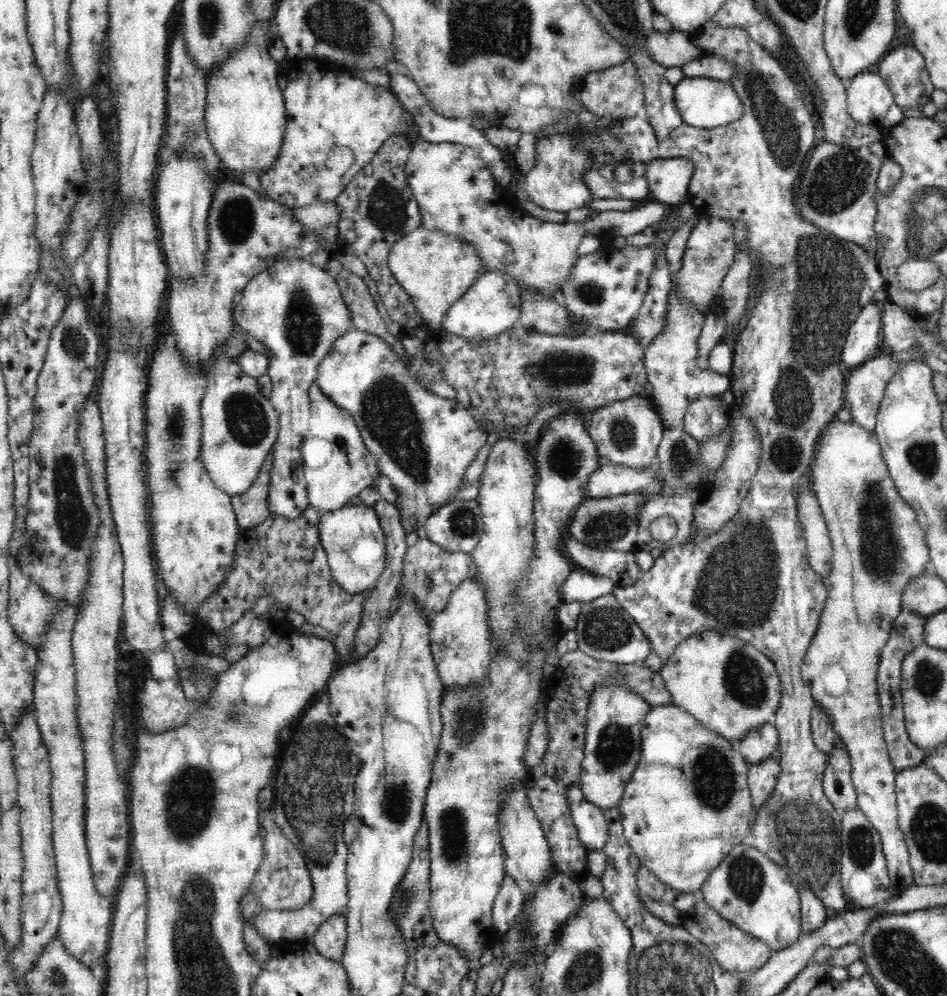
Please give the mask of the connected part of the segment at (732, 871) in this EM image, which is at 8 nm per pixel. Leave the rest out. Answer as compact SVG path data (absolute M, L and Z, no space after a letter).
M748 844L732 847L725 859L709 872L699 890L705 904L730 924L766 943L774 952L794 944L803 931L797 886L791 883L785 868Z

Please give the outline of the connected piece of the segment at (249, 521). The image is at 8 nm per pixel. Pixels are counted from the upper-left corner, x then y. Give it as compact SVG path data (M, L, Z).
M273 454L267 456L256 482L244 495L231 498L234 512L241 532L259 526L269 517L268 490L270 490L270 472L272 472Z

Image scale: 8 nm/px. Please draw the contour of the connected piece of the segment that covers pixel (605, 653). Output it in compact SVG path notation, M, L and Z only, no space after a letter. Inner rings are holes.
M613 593L598 598L592 603L581 604L581 611L574 630L577 633L578 649L598 660L630 664L644 661L652 652L649 640L636 621L624 611L624 608L620 607Z

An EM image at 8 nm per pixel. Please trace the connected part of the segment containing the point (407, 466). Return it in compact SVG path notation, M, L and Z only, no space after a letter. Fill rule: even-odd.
M356 327L348 329L342 336L334 341L332 348L328 355L326 355L318 364L316 384L322 389L322 392L328 396L331 401L334 401L340 408L347 411L350 416L356 421L357 427L360 429L361 437L364 444L368 449L368 452L372 453L372 456L378 461L378 469L381 476L388 477L392 481L392 487L396 493L400 493L400 500L396 502L395 507L399 510L400 518L402 519L402 525L406 530L406 535L413 539L418 539L423 535L424 526L429 516L432 516L439 508L444 507L451 503L451 501L457 496L460 491L465 471L474 463L476 456L482 446L486 444L486 437L488 433L482 429L480 424L476 422L474 415L466 410L457 400L442 399L436 394L432 393L420 385L414 376L412 371L408 370L408 365L404 361L398 359L396 352L392 350L392 347L382 339L380 336L373 335L370 332L364 332Z

